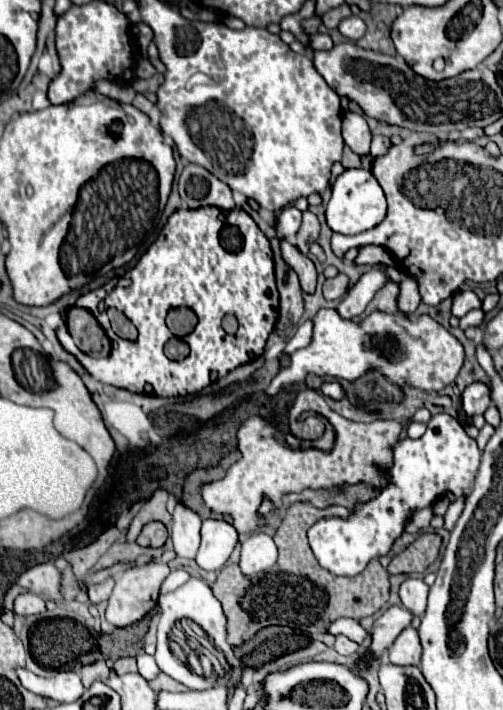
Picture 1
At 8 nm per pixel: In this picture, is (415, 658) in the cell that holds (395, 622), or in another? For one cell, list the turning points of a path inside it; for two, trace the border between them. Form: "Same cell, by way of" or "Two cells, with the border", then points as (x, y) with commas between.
Two cells, with the border (387, 659), (389, 647), (391, 647), (391, 645), (395, 642), (395, 639), (397, 639), (397, 637), (401, 634), (401, 631), (413, 625)

